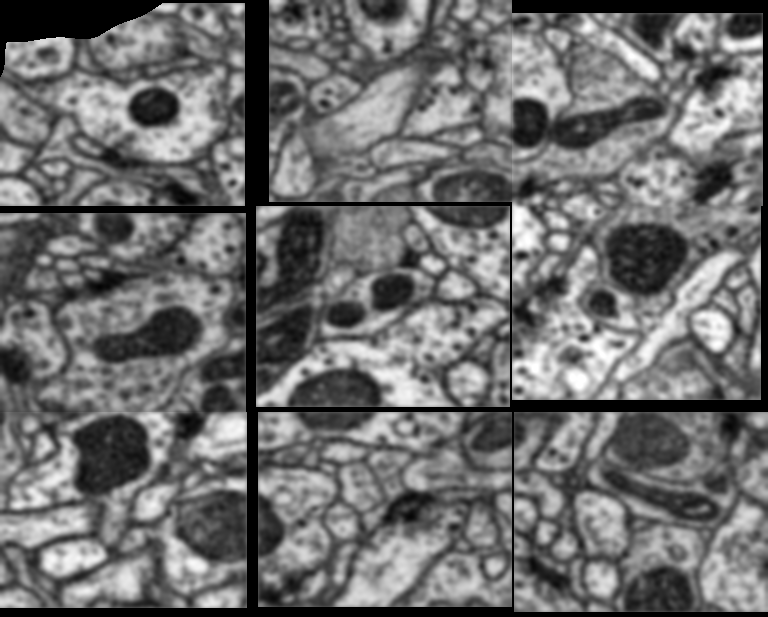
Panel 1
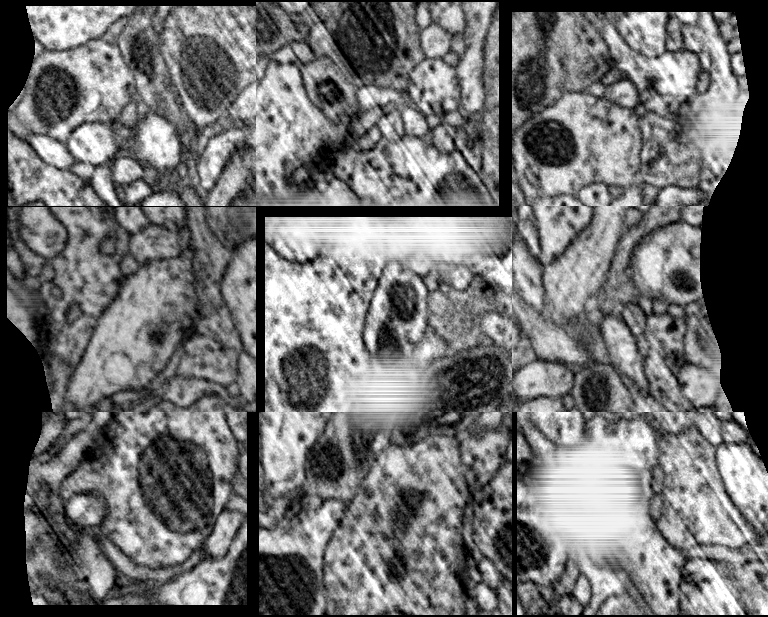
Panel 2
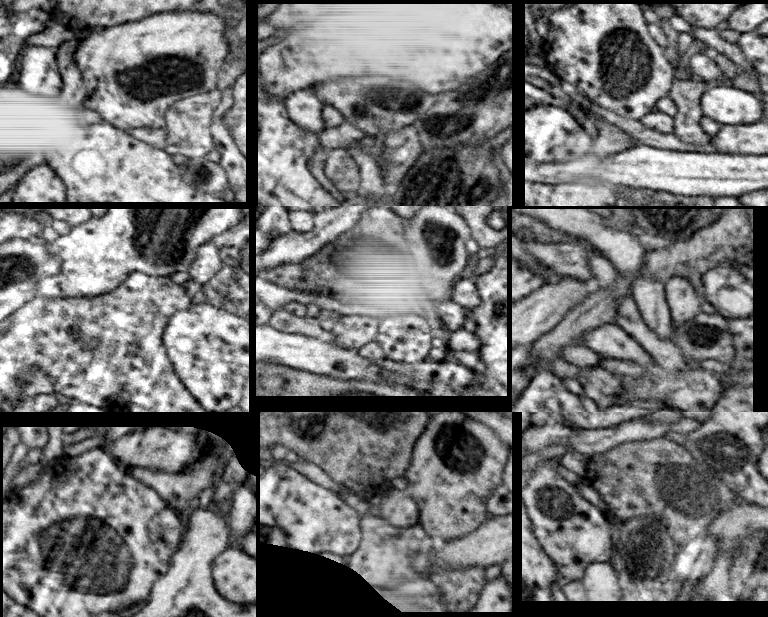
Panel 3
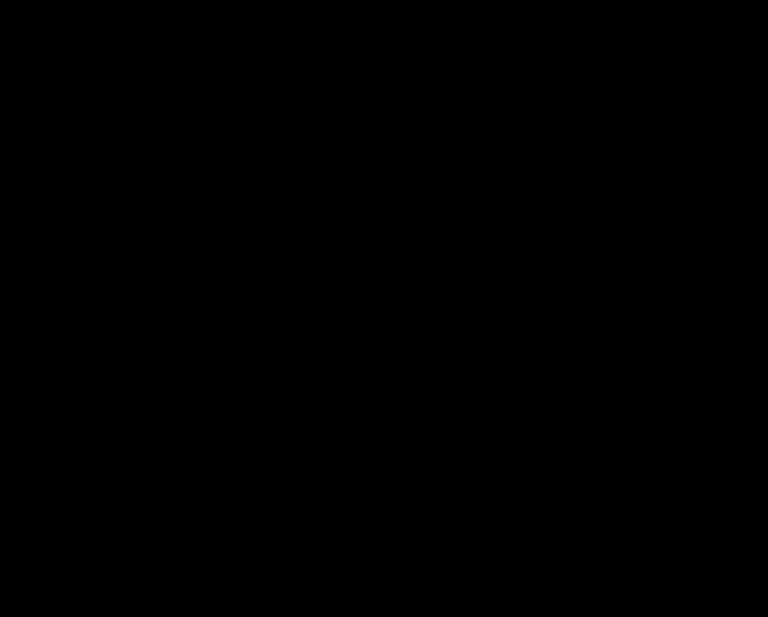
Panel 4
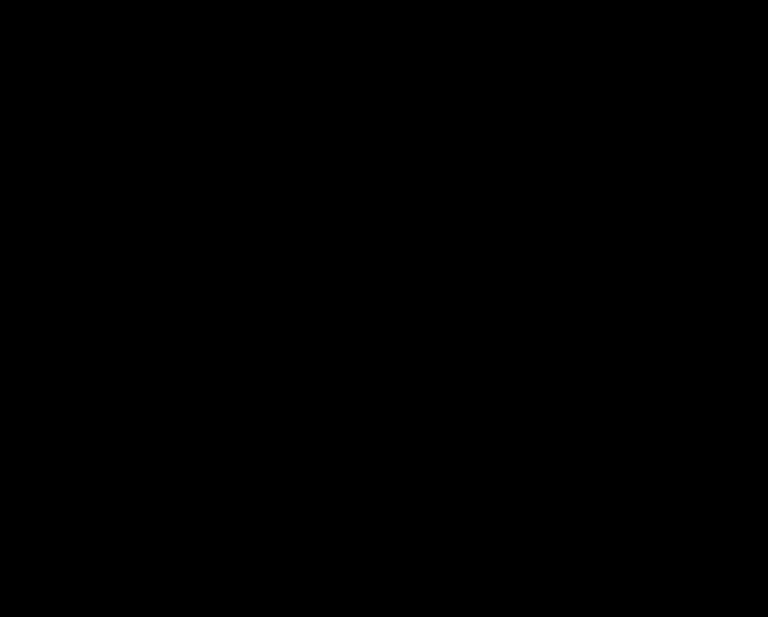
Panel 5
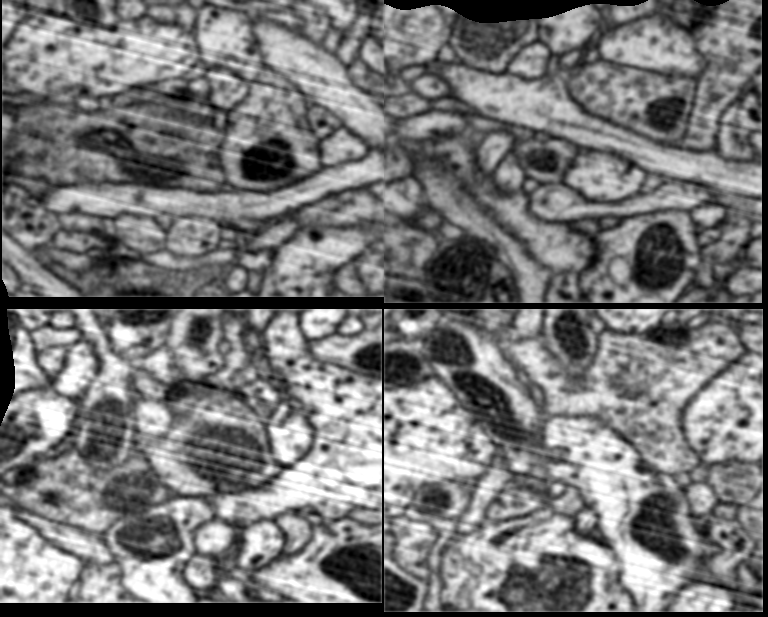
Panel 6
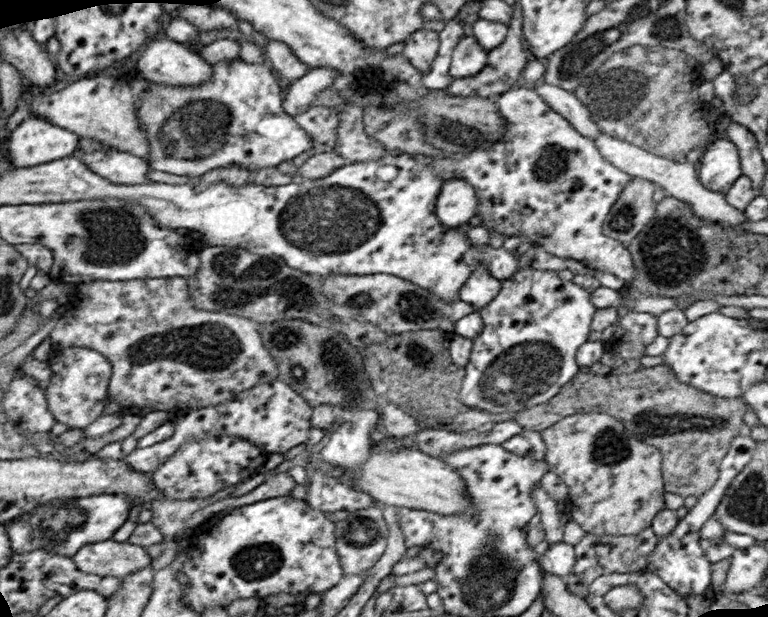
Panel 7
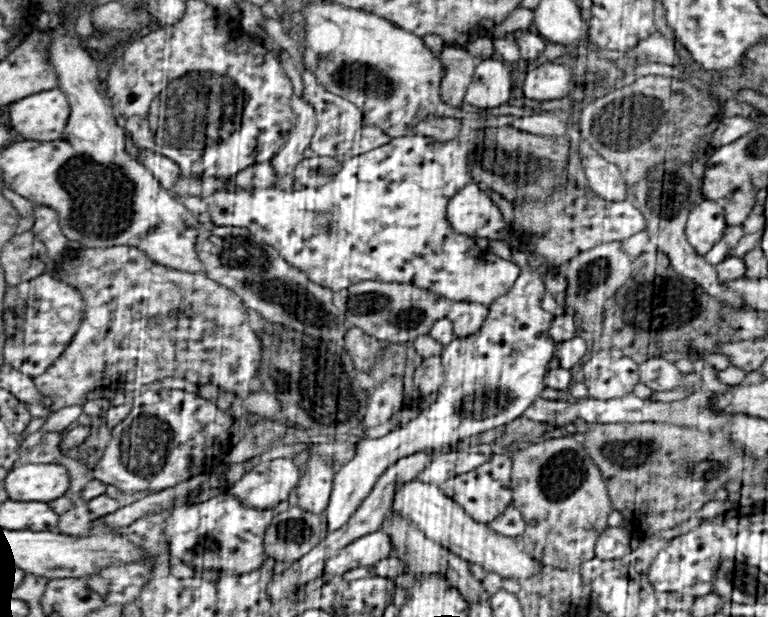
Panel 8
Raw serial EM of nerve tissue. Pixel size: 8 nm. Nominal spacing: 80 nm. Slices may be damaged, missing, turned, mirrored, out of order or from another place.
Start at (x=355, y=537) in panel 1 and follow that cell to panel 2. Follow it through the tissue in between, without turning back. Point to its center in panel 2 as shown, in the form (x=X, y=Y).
(x=181, y=391)

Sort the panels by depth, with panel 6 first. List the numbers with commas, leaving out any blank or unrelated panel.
6, 3, 8, 2, 1, 7

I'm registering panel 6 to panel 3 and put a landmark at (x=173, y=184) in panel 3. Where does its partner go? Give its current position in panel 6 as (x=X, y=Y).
(x=415, y=487)

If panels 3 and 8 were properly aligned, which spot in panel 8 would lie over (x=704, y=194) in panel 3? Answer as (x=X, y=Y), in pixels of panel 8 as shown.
(x=54, y=572)

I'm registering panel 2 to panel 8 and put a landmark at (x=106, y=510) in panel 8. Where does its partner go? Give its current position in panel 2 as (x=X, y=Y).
(x=589, y=584)

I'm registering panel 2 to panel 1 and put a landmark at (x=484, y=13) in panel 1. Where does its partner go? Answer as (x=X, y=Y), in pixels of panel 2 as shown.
(x=653, y=184)

